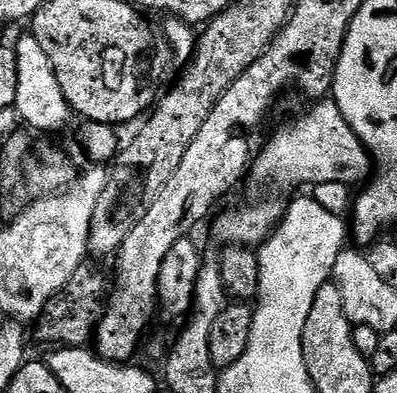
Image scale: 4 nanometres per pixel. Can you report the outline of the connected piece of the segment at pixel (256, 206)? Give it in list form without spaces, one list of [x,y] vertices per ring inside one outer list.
[[[316,100],[305,114],[297,116],[293,122],[280,126],[271,131],[270,137],[261,146],[256,161],[250,167],[250,182],[256,190],[260,190],[257,198],[249,200],[245,206],[237,210],[228,210],[216,222],[216,234],[224,244],[235,244],[249,248],[259,247],[268,241],[271,233],[284,218],[284,211],[288,208],[290,199],[297,193],[299,186],[328,186],[333,182],[336,186],[352,186],[355,182],[364,184],[373,177],[374,158],[367,146],[360,141],[360,137],[350,128],[350,124],[342,116],[335,100]]]

